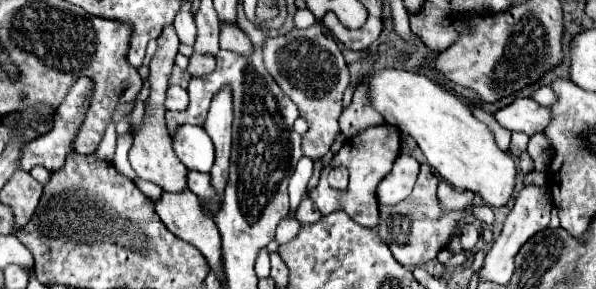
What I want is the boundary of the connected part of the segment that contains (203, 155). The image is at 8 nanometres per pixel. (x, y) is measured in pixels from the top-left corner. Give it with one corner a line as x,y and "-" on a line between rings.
181,126
173,136
173,150
189,170
197,172
209,172
215,160
215,146
199,126

